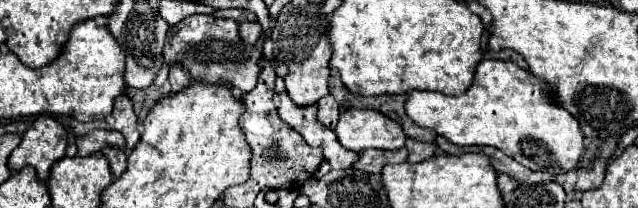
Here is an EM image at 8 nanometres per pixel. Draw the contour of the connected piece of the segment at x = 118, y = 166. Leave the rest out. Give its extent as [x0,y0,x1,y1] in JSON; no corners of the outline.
[103,147,127,179]

